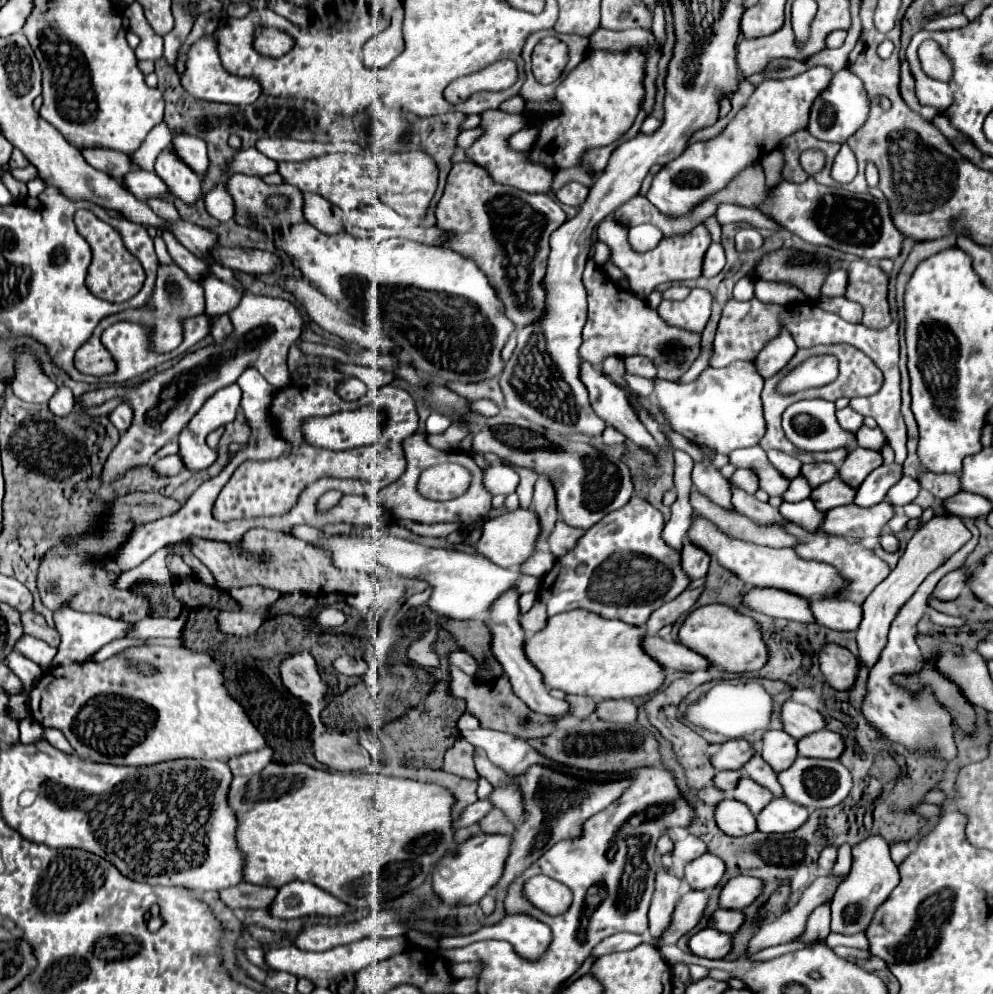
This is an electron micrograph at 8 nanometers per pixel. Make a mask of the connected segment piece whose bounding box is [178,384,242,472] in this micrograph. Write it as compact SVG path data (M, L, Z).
M230 384L230 386L222 388L222 390L218 390L214 396L210 396L210 398L206 400L206 404L196 412L196 416L194 416L194 418L188 422L188 426L180 432L180 436L178 436L180 452L178 452L178 454L180 454L186 470L198 472L198 470L206 470L210 464L214 464L214 460L216 460L216 450L212 450L212 448L206 446L206 436L208 436L212 430L216 430L218 426L224 426L224 424L228 424L228 422L234 420L236 410L238 410L238 406L240 406L240 400L242 400L242 390L240 390L238 384Z

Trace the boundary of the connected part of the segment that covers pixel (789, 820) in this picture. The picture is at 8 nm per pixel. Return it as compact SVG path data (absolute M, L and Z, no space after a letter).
M774 798L758 816L758 830L766 834L786 834L798 830L810 816L810 810L788 800Z

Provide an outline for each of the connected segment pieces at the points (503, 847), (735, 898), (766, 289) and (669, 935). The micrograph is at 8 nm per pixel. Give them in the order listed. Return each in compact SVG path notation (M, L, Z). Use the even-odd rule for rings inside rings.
M478 834L466 840L464 844L458 844L454 856L444 856L442 860L438 860L432 880L434 892L452 906L478 902L502 878L504 862L510 854L510 846L512 846L512 838L500 834Z
M736 876L724 886L720 894L720 906L742 910L750 906L762 894L762 890L764 890L764 882L760 878Z
M760 278L754 284L754 296L760 302L776 302L776 304L782 304L782 306L806 300L806 296L800 290L796 290L794 286L778 284L778 282L766 282L766 280L760 280Z
M690 890L688 894L684 894L676 904L668 932L660 938L656 946L662 948L664 944L676 944L684 934L688 934L700 922L708 906L708 900L710 900L710 894L704 890Z

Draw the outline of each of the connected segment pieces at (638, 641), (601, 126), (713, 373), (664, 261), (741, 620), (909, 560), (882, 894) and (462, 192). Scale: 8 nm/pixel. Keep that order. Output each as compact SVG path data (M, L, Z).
M570 610L558 616L548 618L548 626L528 638L526 656L530 662L544 674L544 682L550 688L558 688L566 694L592 696L594 700L610 700L610 698L640 698L654 694L664 682L664 668L650 658L644 648L644 628L632 626L622 620L606 620L588 610Z
M590 50L556 90L556 98L562 104L560 114L548 120L526 114L530 124L540 124L540 136L530 152L532 160L550 168L568 168L580 164L588 148L608 146L618 140L632 126L644 98L644 60L638 50L628 54Z
M734 362L726 368L706 368L696 382L676 384L654 380L656 398L666 414L672 430L684 434L690 442L714 448L718 454L730 454L736 448L756 446L766 432L760 392L764 386L762 376L752 362Z
M602 220L596 227L596 235L600 242L614 246L611 249L610 261L614 262L618 268L624 270L630 290L638 298L648 298L648 294L664 282L680 282L680 280L692 280L702 274L702 260L704 260L704 250L710 246L710 232L704 226L696 226L690 234L684 236L674 236L674 238L662 238L662 242L644 254L638 254L630 248L628 244L628 228L616 220Z
M726 604L696 608L680 626L678 636L682 644L696 650L698 654L704 654L714 666L722 666L726 672L754 672L764 668L768 662L768 648L762 638L760 624Z
M946 514L946 516L934 516L932 520L928 520L924 526L920 526L912 540L906 546L906 552L900 556L898 566L888 574L886 580L882 580L874 592L864 600L862 610L862 622L858 628L858 648L860 648L860 660L866 666L874 666L882 648L886 646L886 634L888 628L892 624L892 620L896 618L898 610L910 600L910 596L916 592L916 588L920 586L920 582L924 582L924 578L934 572L936 568L940 568L952 554L956 554L968 540L972 538L970 530L964 526L960 516L954 514Z
M870 836L852 848L854 864L850 874L840 882L832 898L832 932L858 934L864 932L880 904L888 900L888 894L898 886L898 868L890 858L888 842L880 836Z
M460 162L450 170L444 194L436 206L436 226L444 232L452 232L452 236L446 242L442 242L442 248L456 250L458 254L468 256L478 264L478 268L492 282L492 288L496 290L504 306L504 316L510 318L516 328L524 328L534 320L544 318L546 314L544 276L550 254L548 238L556 228L562 226L564 220L566 214L554 198L546 194L526 194L518 188L496 184L484 168L472 162Z

